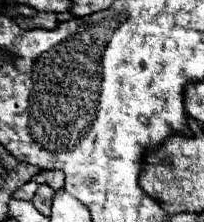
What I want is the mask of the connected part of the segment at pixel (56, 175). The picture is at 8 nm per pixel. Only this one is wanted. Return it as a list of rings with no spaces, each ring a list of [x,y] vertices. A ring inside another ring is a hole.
[[[43,171],[43,173],[35,175],[33,181],[35,181],[35,183],[45,183],[45,185],[49,185],[51,189],[59,191],[59,189],[63,189],[65,175],[63,175],[63,171]]]

